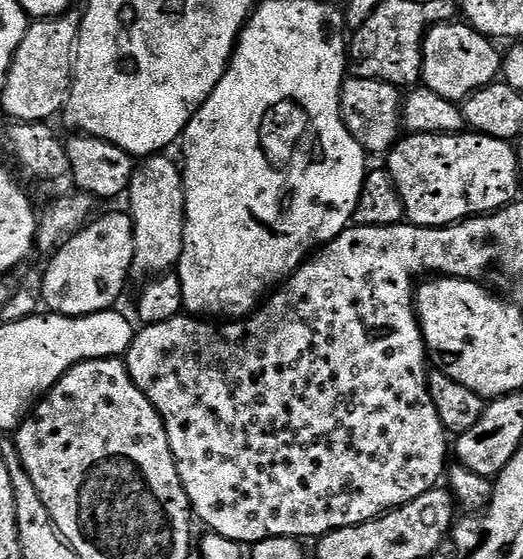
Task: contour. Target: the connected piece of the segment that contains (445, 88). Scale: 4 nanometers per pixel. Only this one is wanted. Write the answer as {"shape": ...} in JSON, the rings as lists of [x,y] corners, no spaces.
{"shape":[[[461,23],[434,25],[422,40],[422,80],[427,89],[444,95],[444,99],[461,103],[485,85],[495,84],[502,72],[503,54],[493,40],[479,33],[473,25]]]}

